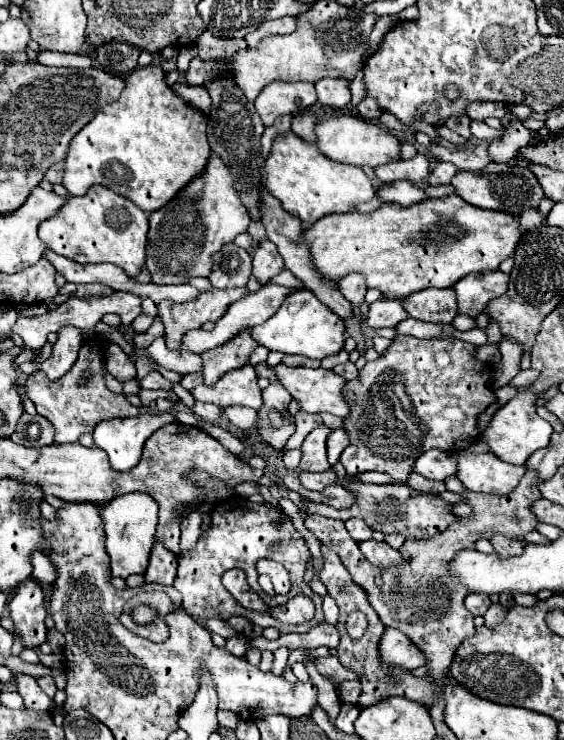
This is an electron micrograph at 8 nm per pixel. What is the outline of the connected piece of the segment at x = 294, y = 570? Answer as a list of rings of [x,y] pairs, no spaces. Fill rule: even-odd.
[[[233,495],[227,501],[221,501],[213,507],[211,511],[211,525],[207,529],[205,535],[205,545],[195,545],[193,549],[181,551],[178,557],[177,577],[173,587],[183,595],[183,603],[181,609],[187,611],[187,615],[191,615],[197,623],[205,625],[205,619],[223,619],[227,621],[231,615],[241,615],[247,617],[251,623],[259,625],[259,627],[275,627],[279,633],[307,633],[311,627],[323,623],[323,611],[321,611],[321,597],[317,593],[313,593],[305,583],[303,583],[303,575],[307,571],[307,561],[309,561],[311,553],[303,541],[303,537],[297,533],[297,529],[291,523],[291,517],[283,515],[279,507],[273,507],[271,503],[251,503],[245,497]],[[275,521],[281,521],[281,527],[275,525]],[[257,559],[273,559],[277,563],[283,563],[283,567],[289,571],[291,575],[291,585],[293,589],[289,591],[289,595],[275,595],[269,597],[257,583],[257,571],[255,571],[255,561]],[[227,569],[245,569],[251,571],[247,573],[247,579],[253,587],[253,591],[267,603],[267,605],[283,605],[287,599],[295,597],[295,595],[307,595],[313,599],[315,607],[317,607],[317,617],[313,617],[309,623],[301,623],[301,625],[283,625],[279,621],[275,621],[273,617],[269,617],[267,613],[255,613],[249,609],[243,609],[233,595],[221,587],[221,575]]]

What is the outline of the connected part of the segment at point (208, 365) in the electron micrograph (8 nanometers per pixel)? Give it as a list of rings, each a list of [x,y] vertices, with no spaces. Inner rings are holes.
[[[243,329],[237,337],[233,337],[225,345],[219,345],[211,351],[203,351],[201,359],[205,383],[213,385],[223,373],[243,367],[249,361],[249,355],[253,353],[255,347],[259,347],[259,343],[253,341],[249,329]]]

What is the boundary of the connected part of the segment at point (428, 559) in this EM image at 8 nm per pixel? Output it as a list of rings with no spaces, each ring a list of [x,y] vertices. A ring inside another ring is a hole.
[[[525,473],[521,483],[513,493],[507,497],[491,497],[483,493],[465,491],[461,493],[465,497],[465,503],[471,505],[473,517],[461,519],[459,523],[453,523],[447,531],[443,531],[439,537],[431,537],[427,541],[405,541],[401,545],[401,553],[407,555],[409,563],[403,567],[403,571],[391,569],[389,573],[393,577],[375,577],[375,565],[371,565],[363,553],[359,551],[359,545],[351,539],[347,533],[343,521],[339,519],[327,519],[321,515],[307,515],[305,527],[327,547],[331,547],[345,569],[351,573],[351,579],[367,593],[367,599],[371,607],[377,611],[381,623],[385,627],[395,627],[403,631],[415,645],[425,653],[427,667],[431,669],[431,677],[439,683],[447,677],[447,667],[453,661],[455,649],[467,639],[473,637],[475,625],[473,615],[467,611],[463,599],[467,597],[467,587],[455,579],[447,563],[453,561],[453,557],[463,549],[475,549],[477,539],[491,539],[495,533],[503,533],[505,537],[513,537],[523,541],[523,537],[535,529],[539,523],[535,513],[531,511],[531,505],[541,499],[537,477],[533,473]]]

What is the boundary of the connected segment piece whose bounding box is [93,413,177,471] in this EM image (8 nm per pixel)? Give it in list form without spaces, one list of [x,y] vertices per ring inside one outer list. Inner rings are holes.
[[[139,413],[127,419],[107,419],[95,427],[93,441],[107,451],[113,469],[127,471],[139,463],[143,443],[151,433],[169,423],[177,423],[177,417],[171,413]]]

